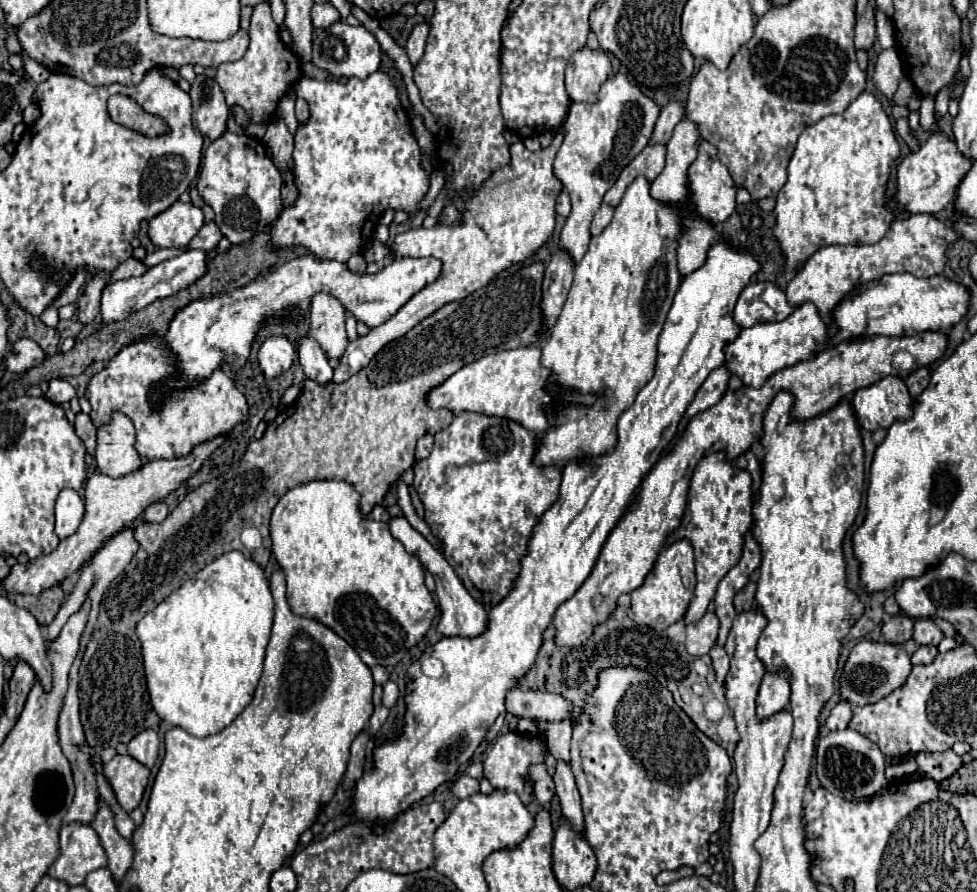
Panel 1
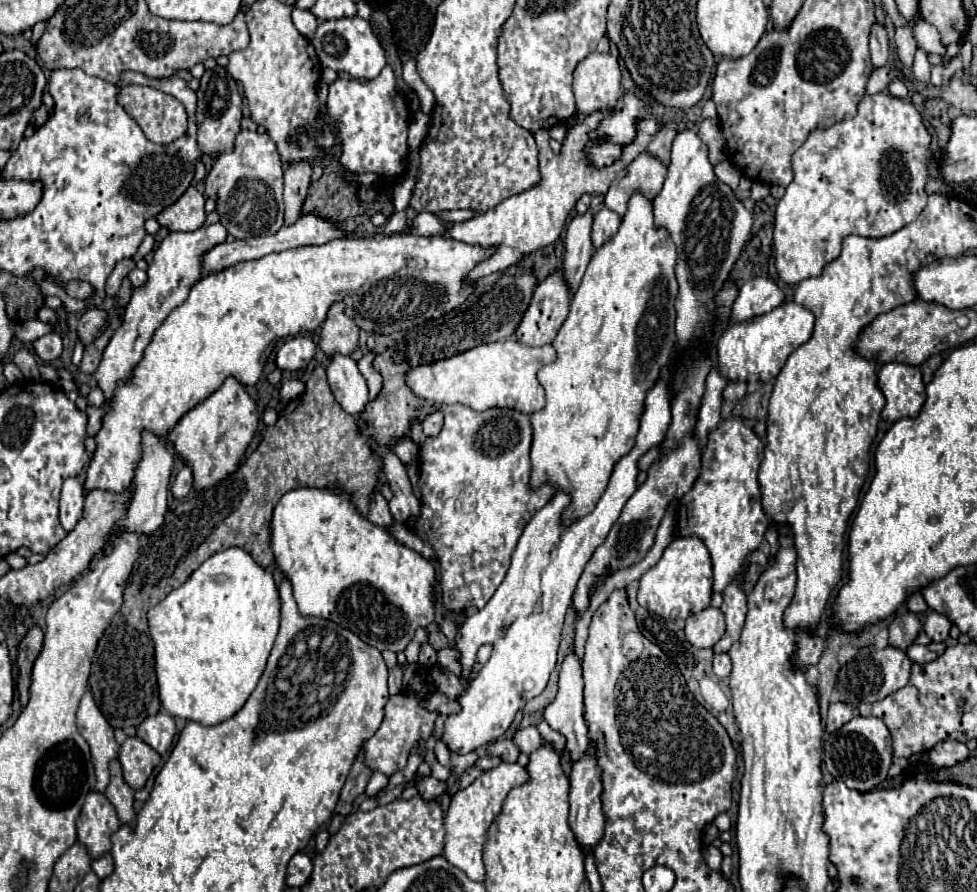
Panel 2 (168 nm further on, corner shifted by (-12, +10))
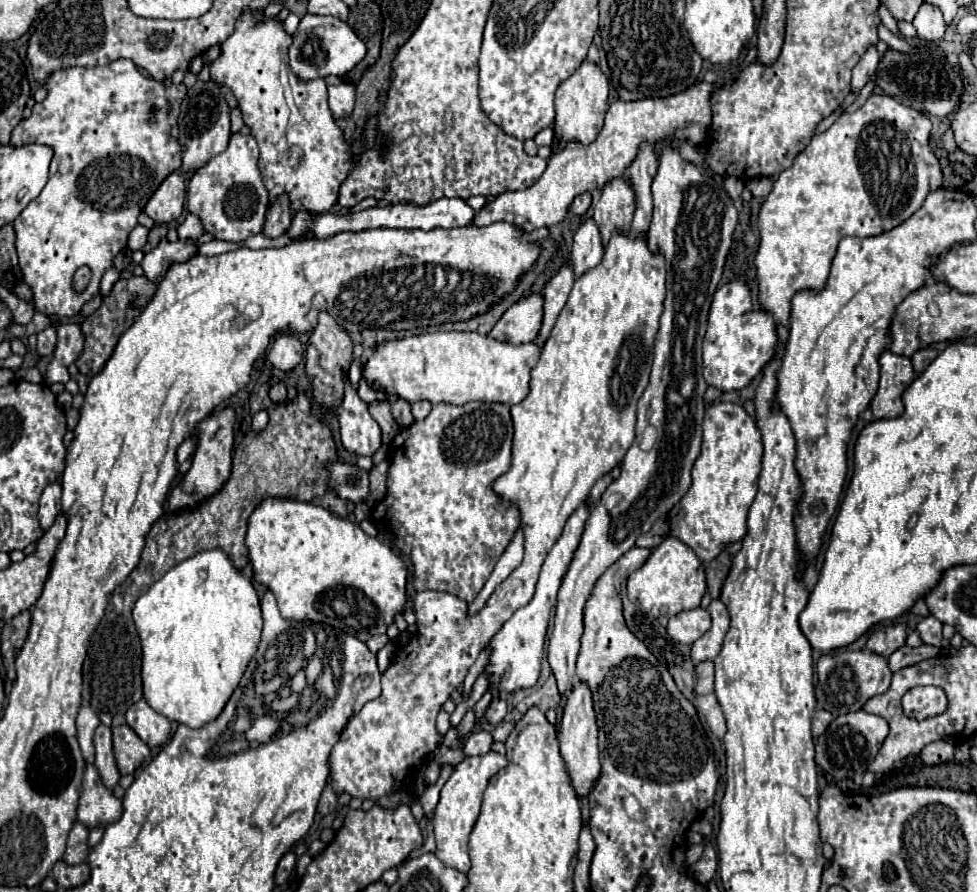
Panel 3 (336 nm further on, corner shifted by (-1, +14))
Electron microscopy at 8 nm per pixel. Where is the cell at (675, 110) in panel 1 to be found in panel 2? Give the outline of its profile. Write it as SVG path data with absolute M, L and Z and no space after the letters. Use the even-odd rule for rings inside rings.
M666 121L662 125L662 129L650 141L648 151L654 153L654 157L658 157L660 161L670 163L670 147L672 147L672 141L674 141L676 133L678 133L678 125L674 121Z

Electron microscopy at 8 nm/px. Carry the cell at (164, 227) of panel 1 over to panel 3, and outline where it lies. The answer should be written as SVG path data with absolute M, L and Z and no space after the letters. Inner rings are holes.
M171 173L159 185L145 205L145 213L157 223L171 223L179 219L185 207L185 181L181 173Z

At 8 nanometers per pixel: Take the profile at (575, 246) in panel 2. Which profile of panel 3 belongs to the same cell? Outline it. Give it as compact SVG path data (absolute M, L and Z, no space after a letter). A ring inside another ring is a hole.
M563 265L559 269L559 273L545 285L545 291L543 291L543 325L541 325L541 331L535 339L535 343L539 347L545 345L561 309L565 307L569 291L573 287L573 281L575 281L575 277L573 277L571 265Z

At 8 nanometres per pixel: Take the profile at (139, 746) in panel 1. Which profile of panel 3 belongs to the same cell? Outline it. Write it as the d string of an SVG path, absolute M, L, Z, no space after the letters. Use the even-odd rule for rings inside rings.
M145 699L133 703L127 711L127 725L149 745L149 747L161 747L167 743L171 735L171 723L167 717L155 713Z

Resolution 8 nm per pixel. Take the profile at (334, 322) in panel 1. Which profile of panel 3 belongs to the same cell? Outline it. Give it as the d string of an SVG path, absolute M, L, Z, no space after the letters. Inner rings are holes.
M319 313L319 323L313 329L307 345L307 355L305 355L305 373L307 379L313 387L313 397L319 405L325 409L337 409L343 401L343 379L345 379L345 369L349 369L353 361L353 341L349 335L335 323L335 319L329 313Z

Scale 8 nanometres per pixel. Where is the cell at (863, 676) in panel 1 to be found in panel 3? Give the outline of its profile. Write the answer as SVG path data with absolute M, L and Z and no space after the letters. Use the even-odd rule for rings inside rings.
M839 651L833 655L823 655L817 661L817 677L817 709L829 711L833 713L833 717L863 709L867 699L885 693L891 685L891 671L887 667L887 659L869 651Z

